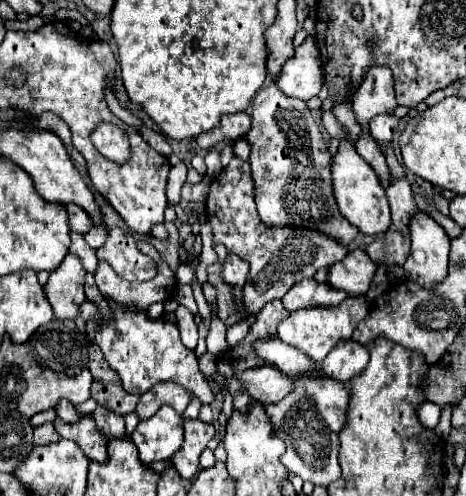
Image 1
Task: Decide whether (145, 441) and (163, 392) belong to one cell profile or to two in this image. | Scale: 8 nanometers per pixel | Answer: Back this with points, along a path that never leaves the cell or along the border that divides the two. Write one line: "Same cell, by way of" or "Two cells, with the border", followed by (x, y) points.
Two cells, with the border (140, 420), (153, 417), (163, 406), (172, 407), (181, 416)

